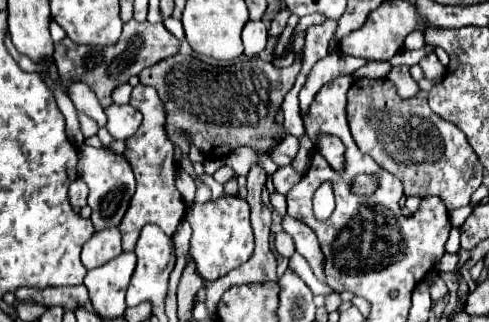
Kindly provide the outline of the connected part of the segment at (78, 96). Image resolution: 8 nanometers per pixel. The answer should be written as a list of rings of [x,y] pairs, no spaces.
[[[73,80],[73,82],[69,84],[69,90],[67,90],[67,92],[69,92],[69,98],[71,98],[71,102],[75,104],[77,110],[83,110],[83,112],[85,112],[87,116],[91,116],[99,126],[105,126],[105,122],[107,122],[105,112],[103,112],[103,108],[101,108],[95,92],[93,92],[87,84],[81,84],[79,80]]]

